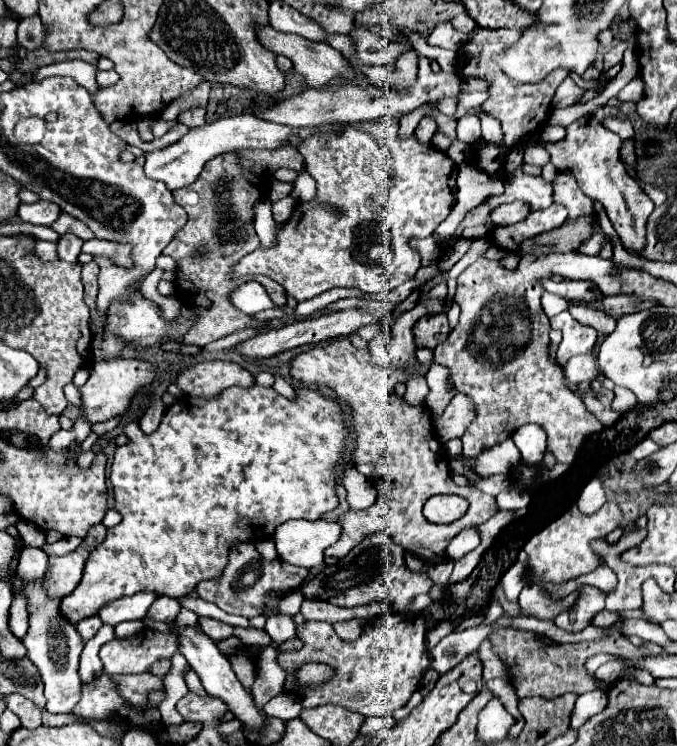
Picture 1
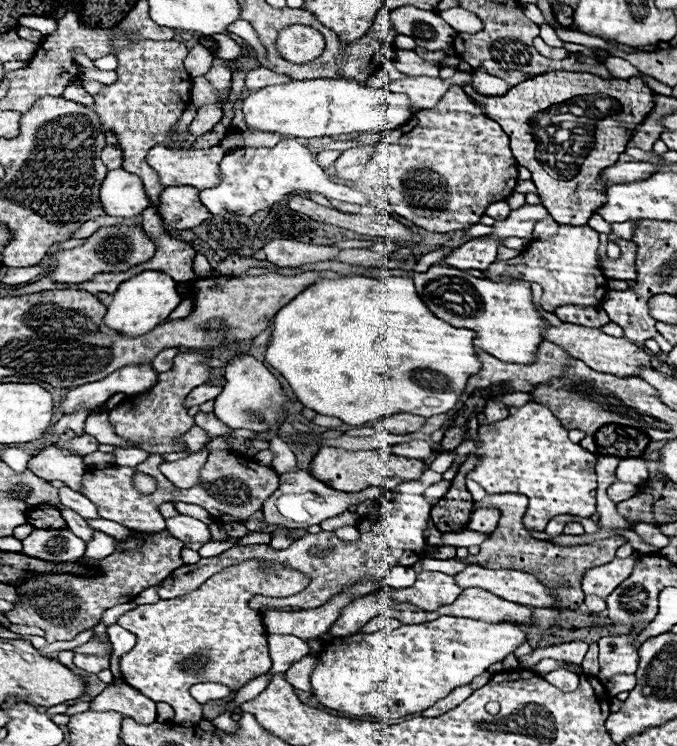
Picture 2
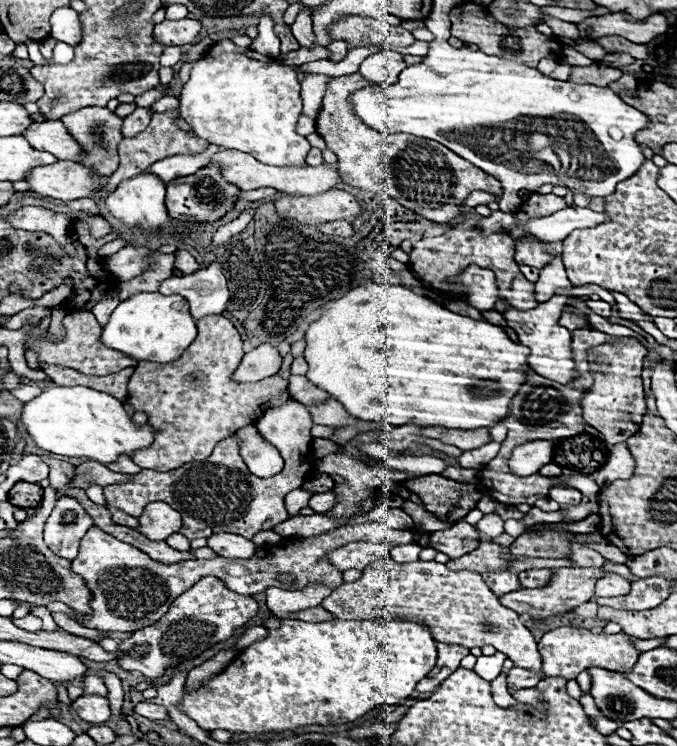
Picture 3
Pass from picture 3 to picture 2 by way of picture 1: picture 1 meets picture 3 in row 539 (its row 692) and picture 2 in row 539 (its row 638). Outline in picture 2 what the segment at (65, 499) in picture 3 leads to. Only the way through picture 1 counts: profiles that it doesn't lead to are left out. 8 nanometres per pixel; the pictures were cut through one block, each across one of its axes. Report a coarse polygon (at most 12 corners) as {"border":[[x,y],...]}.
{"border":[[36,528],[24,554],[48,562],[76,562],[86,544],[70,528]]}

